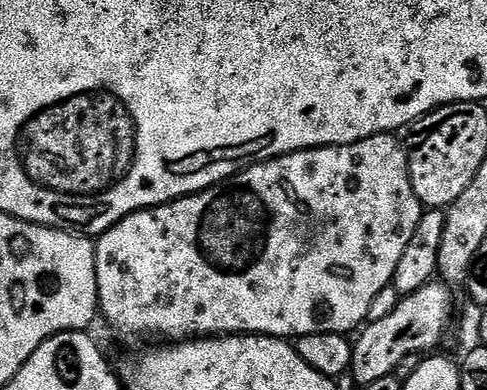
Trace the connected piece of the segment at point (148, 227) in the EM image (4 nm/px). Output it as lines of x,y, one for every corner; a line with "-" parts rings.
397,134
373,135
364,141
356,141
339,147
313,147
307,151
293,151
263,163
254,163
244,168
231,179
216,184
195,195
185,195
172,203
159,207
145,207
143,211
124,217
112,229
97,236
96,285
101,318
114,331
138,339
141,335
167,335
170,341
185,341
191,337
217,337
219,335
273,335
275,337
297,337
308,333
357,332
368,320
368,305
385,287
394,282
396,265
416,225
420,221
424,206
413,192
410,180
409,157
403,140

